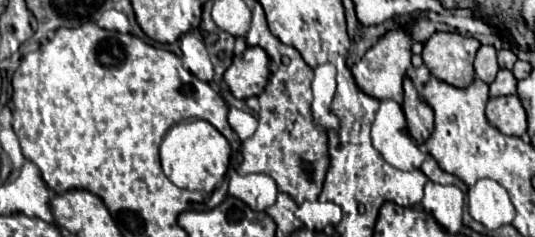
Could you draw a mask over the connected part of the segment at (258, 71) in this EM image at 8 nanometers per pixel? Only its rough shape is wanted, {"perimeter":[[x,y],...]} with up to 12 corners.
{"perimeter":[[246,48],[224,72],[238,100],[260,96],[268,54]]}

